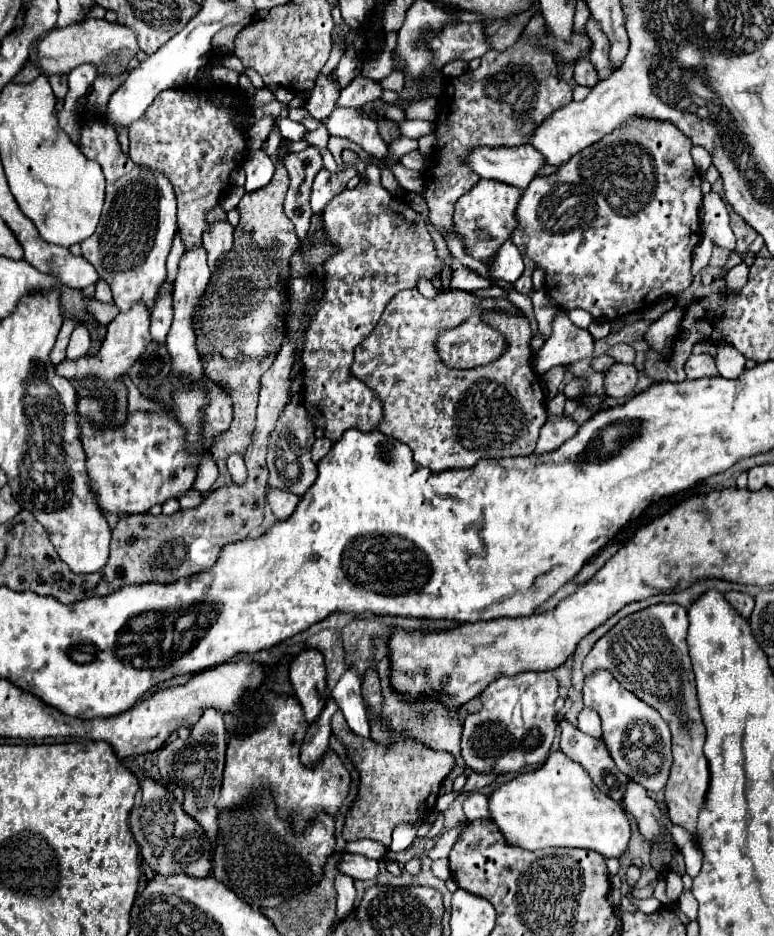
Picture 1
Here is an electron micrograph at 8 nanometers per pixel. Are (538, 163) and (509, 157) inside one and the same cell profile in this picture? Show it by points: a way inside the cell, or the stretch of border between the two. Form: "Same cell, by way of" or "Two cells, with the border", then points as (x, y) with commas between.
Same cell, by way of (528, 166), (511, 166)

